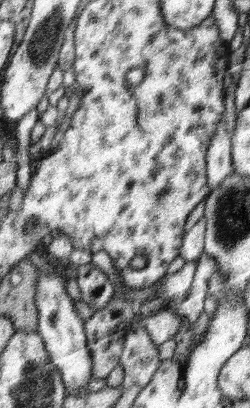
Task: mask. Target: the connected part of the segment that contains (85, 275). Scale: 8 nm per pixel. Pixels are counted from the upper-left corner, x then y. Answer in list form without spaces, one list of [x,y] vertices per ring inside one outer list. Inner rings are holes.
[[[92,262],[78,266],[76,281],[82,293],[81,300],[97,310],[110,303],[116,288],[108,276]]]

